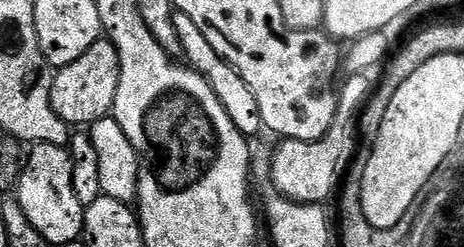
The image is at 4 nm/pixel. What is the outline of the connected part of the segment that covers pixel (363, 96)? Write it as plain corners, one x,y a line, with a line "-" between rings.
369,71
348,74
345,86
339,89
337,114
323,139
280,142
281,146
273,153
273,185
280,196
303,205
321,205
332,193
334,196
338,192
349,162
354,160
353,148
359,145
359,114
370,96
373,75

